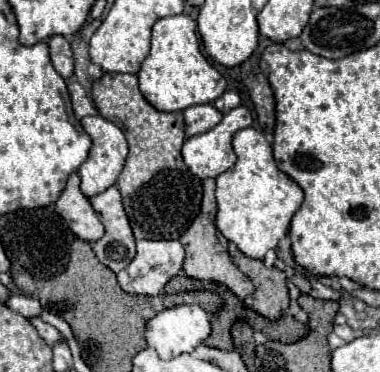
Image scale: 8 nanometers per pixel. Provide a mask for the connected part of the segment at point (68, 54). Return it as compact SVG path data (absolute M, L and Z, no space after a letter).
M52 36L48 40L48 46L50 46L50 58L54 68L64 80L68 80L74 72L74 56L72 56L72 48L68 40L64 36Z

